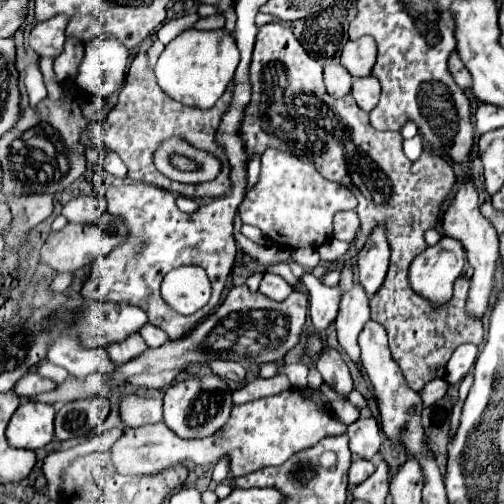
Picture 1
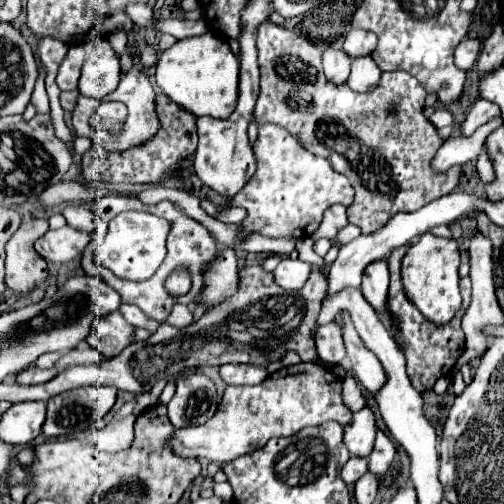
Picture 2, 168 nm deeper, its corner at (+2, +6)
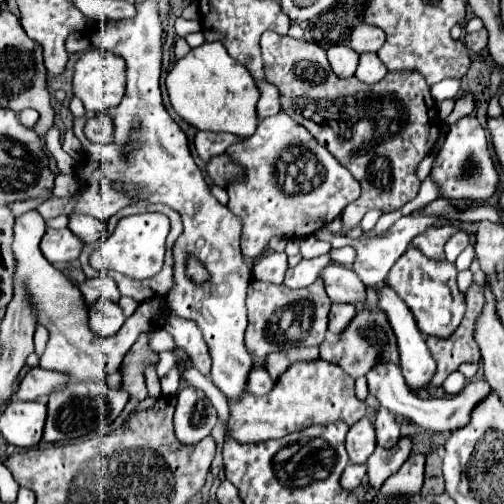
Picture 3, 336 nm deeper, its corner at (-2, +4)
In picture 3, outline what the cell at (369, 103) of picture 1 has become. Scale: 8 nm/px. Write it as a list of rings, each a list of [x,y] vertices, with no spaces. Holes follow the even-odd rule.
[[[372,53],[372,55],[362,55],[360,57],[360,65],[356,69],[356,77],[362,81],[362,83],[378,83],[380,79],[384,79],[386,75],[386,67],[380,63],[378,55]]]

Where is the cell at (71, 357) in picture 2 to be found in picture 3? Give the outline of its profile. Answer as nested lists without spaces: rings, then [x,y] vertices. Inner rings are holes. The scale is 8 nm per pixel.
[[[156,329],[156,331],[152,331],[152,335],[150,335],[150,339],[148,339],[148,347],[154,351],[154,353],[162,353],[162,351],[170,351],[170,349],[174,349],[176,345],[174,345],[174,339],[164,331],[164,329]]]

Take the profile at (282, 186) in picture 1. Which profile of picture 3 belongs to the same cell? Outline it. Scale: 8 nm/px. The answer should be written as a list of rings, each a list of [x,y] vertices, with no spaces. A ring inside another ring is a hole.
[[[272,115],[260,121],[256,133],[248,137],[246,141],[232,145],[226,151],[232,161],[246,167],[248,181],[246,183],[230,183],[228,185],[228,209],[240,217],[242,221],[242,255],[256,259],[268,245],[272,237],[286,237],[286,239],[300,239],[306,235],[316,233],[326,223],[330,223],[334,217],[342,213],[342,209],[356,201],[360,197],[360,185],[350,175],[348,169],[344,169],[336,157],[332,157],[322,145],[312,139],[304,127],[300,127],[296,121],[292,121],[288,115]],[[296,144],[303,144],[315,154],[318,162],[325,170],[325,177],[316,189],[308,191],[306,195],[287,195],[278,185],[276,178],[276,162],[284,150]]]

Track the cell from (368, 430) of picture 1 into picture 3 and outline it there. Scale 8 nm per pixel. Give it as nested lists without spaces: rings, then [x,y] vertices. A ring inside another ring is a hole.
[[[368,417],[354,423],[346,435],[346,451],[352,463],[366,463],[366,459],[376,449],[376,431]]]

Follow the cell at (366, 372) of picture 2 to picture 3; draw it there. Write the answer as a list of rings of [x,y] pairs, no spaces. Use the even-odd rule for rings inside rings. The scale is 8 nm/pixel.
[[[380,361],[376,363],[368,373],[366,373],[366,379],[368,379],[368,389],[370,389],[370,395],[376,397],[380,401],[382,407],[386,407],[390,413],[394,415],[402,415],[406,419],[410,419],[412,423],[420,425],[422,429],[426,431],[454,431],[458,427],[464,427],[470,419],[470,411],[476,407],[476,403],[480,399],[484,399],[488,393],[490,393],[490,387],[484,379],[472,379],[466,383],[466,387],[458,393],[458,395],[452,395],[452,397],[442,397],[442,399],[436,399],[436,397],[430,397],[430,399],[420,399],[418,395],[414,395],[410,391],[410,387],[406,385],[404,381],[404,375],[400,371],[400,365],[398,363],[392,363],[392,361]]]

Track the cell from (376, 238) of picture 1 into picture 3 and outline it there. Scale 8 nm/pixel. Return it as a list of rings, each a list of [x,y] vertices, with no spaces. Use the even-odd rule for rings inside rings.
[[[382,283],[376,287],[376,295],[378,295],[378,307],[386,313],[388,317],[388,323],[396,335],[396,341],[398,341],[398,353],[400,353],[400,367],[402,367],[402,373],[404,373],[404,379],[408,383],[410,389],[418,389],[422,387],[422,383],[428,383],[428,379],[432,379],[434,371],[436,371],[436,363],[424,343],[424,335],[420,333],[416,321],[414,321],[414,315],[412,311],[404,305],[404,301],[396,295],[396,291]]]

